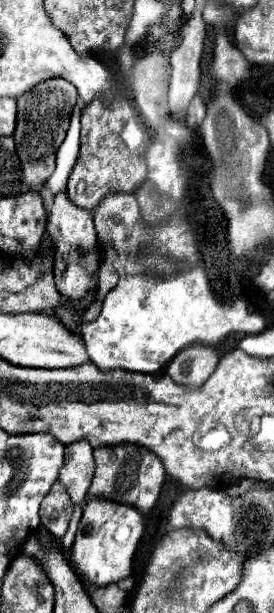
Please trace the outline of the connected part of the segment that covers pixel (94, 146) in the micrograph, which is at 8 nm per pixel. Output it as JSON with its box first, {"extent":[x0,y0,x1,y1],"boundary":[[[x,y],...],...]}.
{"extent":[67,100,147,212],"boundary":[[[93,100],[93,104],[85,108],[81,116],[81,156],[67,184],[67,196],[75,206],[91,212],[111,194],[135,192],[137,186],[147,178],[145,158],[133,154],[121,140],[121,130],[129,118],[135,116],[137,112],[127,100],[115,100],[109,108],[105,108],[99,100]]]}

